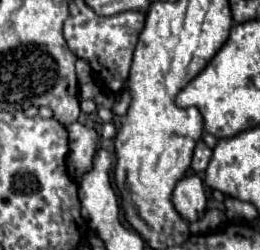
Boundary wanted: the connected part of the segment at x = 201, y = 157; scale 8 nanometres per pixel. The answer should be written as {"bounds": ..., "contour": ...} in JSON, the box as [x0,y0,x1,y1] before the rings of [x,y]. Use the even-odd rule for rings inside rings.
{"bounds":[191,142,211,172],"contour":[[[199,142],[197,148],[195,148],[195,154],[193,154],[191,168],[195,172],[203,172],[207,168],[207,164],[209,164],[209,158],[211,158],[211,148],[207,148],[205,142]]]}

